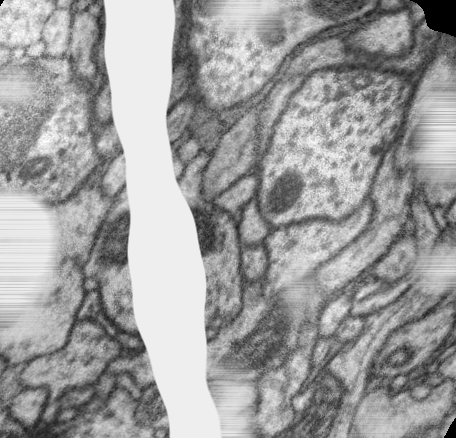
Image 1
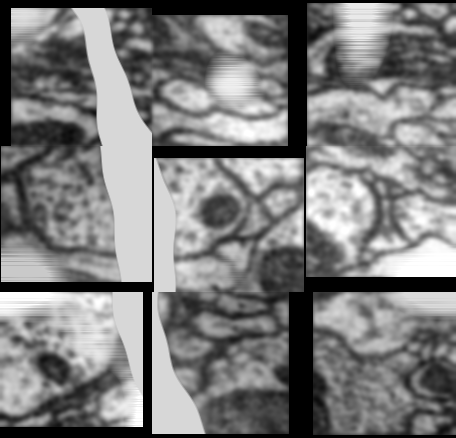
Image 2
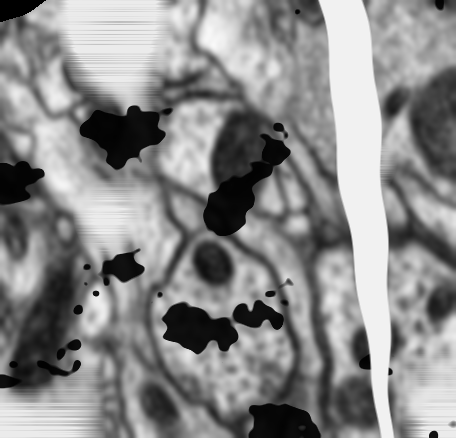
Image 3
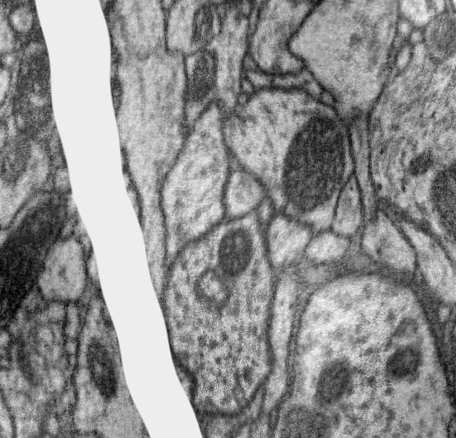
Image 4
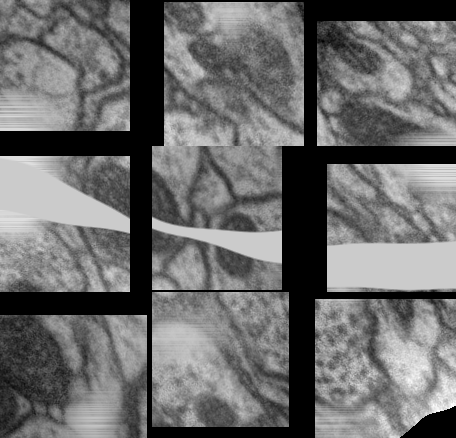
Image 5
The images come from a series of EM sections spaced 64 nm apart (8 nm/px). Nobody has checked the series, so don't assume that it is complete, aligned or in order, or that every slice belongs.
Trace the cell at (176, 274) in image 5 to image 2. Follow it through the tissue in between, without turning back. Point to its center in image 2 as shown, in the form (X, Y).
(238, 254)

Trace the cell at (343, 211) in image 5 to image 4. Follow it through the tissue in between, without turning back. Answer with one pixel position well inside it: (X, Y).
(191, 198)

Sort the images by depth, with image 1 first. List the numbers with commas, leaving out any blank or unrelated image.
1, 2, 3, 4, 5

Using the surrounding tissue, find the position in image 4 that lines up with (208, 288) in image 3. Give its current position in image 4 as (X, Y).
(221, 275)

